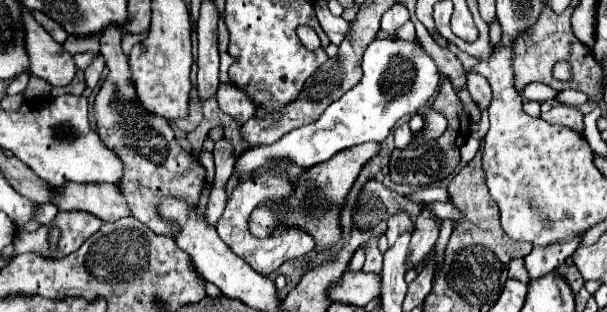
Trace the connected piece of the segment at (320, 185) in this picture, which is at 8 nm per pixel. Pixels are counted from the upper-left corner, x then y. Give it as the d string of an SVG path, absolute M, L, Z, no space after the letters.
M364 143L364 145L350 147L346 151L340 151L332 159L306 169L304 175L300 177L300 181L294 185L292 193L296 193L296 197L290 199L288 213L286 215L278 215L278 213L268 211L268 207L260 207L260 211L256 209L252 213L252 217L250 217L250 231L252 231L252 235L266 237L270 233L270 229L272 229L274 223L284 221L290 227L298 225L298 227L306 229L314 237L314 241L316 241L316 245L320 249L334 245L342 237L340 227L338 227L338 219L340 219L340 209L344 205L344 199L346 199L348 191L352 189L352 183L354 183L356 175L360 173L362 165L370 157L374 157L378 151L380 151L378 143Z

